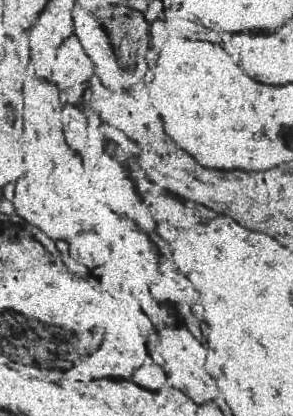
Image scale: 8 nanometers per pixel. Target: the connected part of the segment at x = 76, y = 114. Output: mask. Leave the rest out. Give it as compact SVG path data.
M67 103L61 111L61 121L63 121L67 145L75 151L81 151L87 139L87 115L81 111L79 105Z

